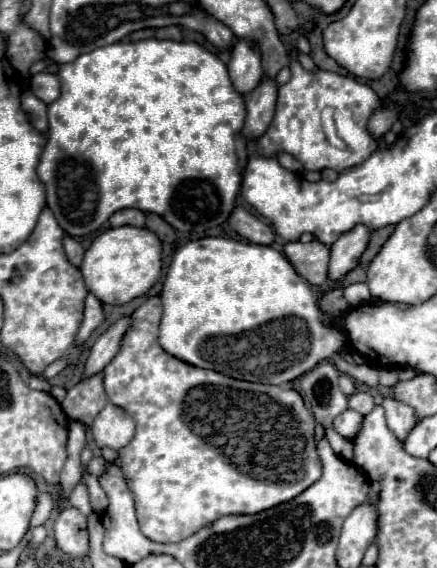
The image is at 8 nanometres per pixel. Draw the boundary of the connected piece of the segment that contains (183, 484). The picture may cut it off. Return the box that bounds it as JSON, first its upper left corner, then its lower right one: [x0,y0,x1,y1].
[103,297,321,543]

